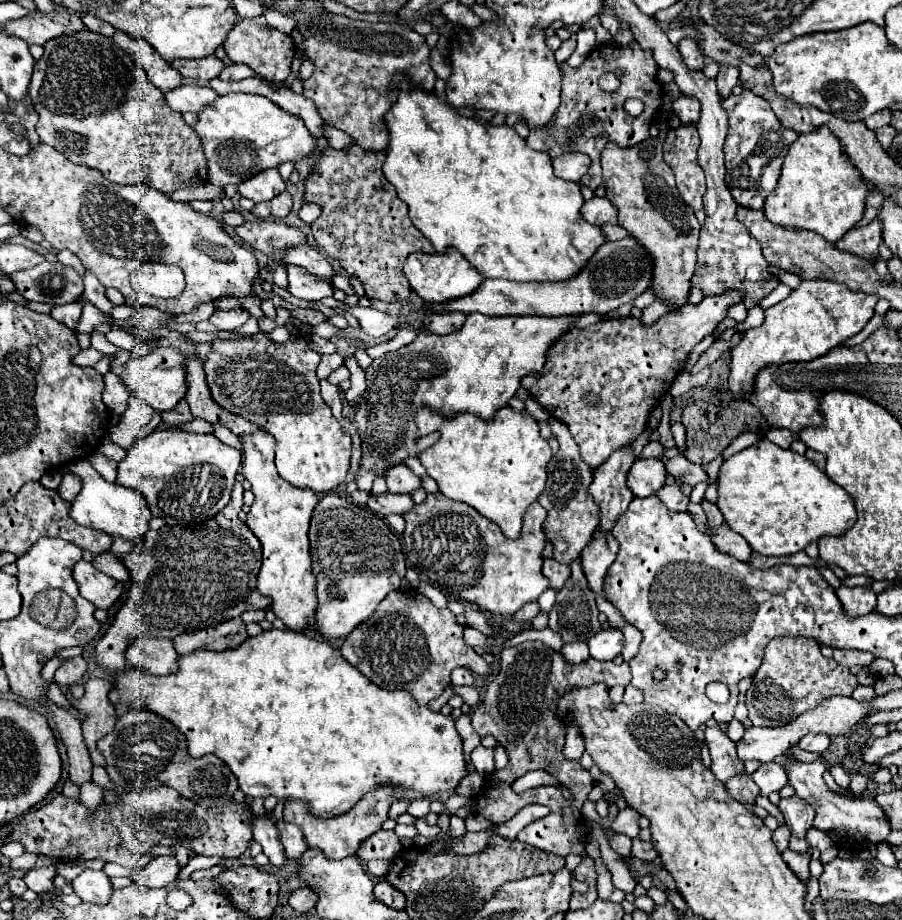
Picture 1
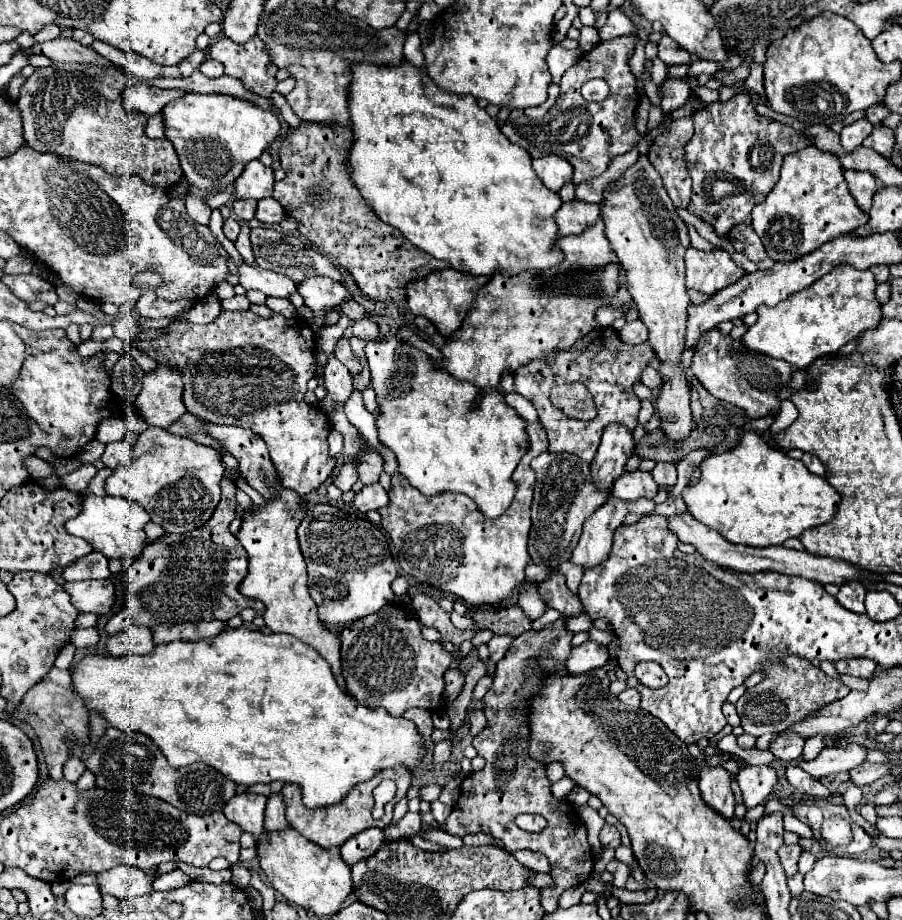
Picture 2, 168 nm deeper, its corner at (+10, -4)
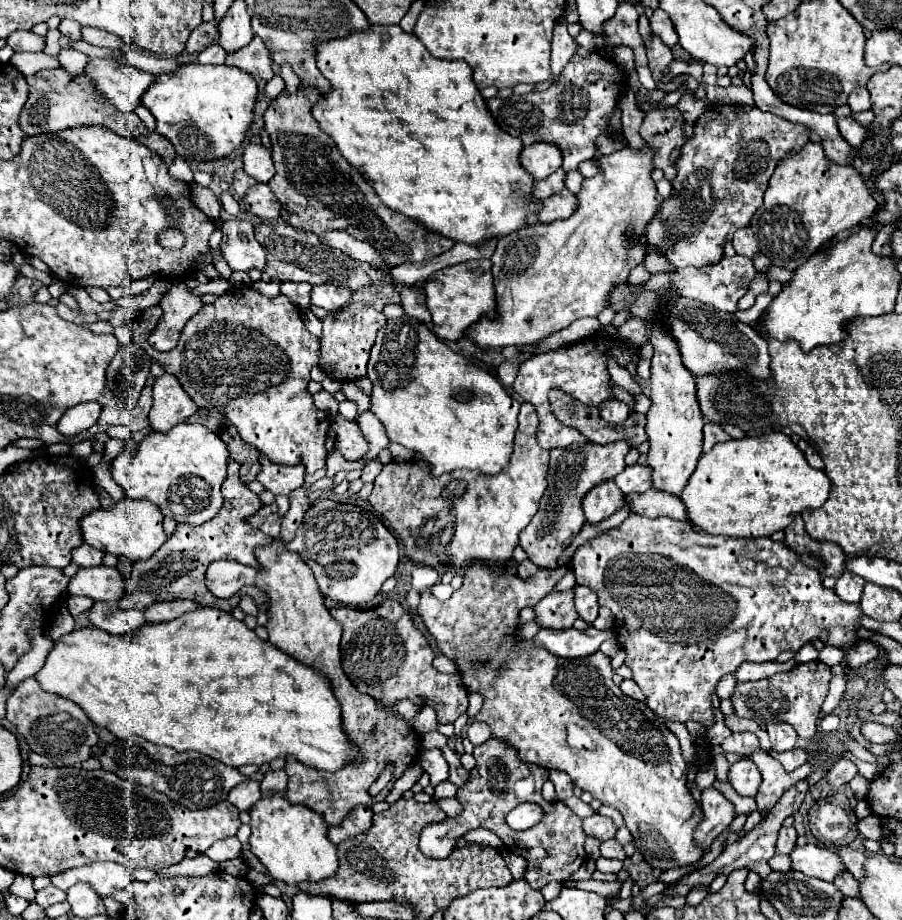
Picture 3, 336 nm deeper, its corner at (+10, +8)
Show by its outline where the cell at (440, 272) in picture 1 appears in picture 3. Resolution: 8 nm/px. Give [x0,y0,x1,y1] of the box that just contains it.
[426,260,496,340]

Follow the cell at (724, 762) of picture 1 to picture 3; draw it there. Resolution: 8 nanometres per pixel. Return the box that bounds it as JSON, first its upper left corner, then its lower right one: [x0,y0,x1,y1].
[694,786,736,850]

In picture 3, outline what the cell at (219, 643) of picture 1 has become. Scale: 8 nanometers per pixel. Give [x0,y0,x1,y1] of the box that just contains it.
[144,600,200,624]

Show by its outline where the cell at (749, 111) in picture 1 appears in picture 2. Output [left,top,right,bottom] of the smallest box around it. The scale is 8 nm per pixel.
[684,94,812,236]

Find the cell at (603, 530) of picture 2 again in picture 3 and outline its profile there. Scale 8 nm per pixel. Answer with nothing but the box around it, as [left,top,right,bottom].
[582,480,624,524]

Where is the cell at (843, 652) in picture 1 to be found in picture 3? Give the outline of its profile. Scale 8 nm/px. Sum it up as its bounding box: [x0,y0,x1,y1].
[846,642,878,670]

